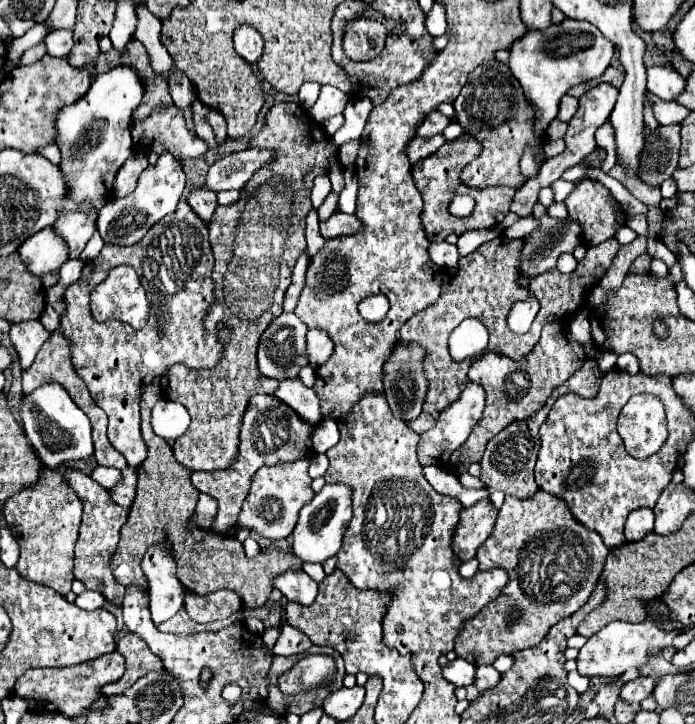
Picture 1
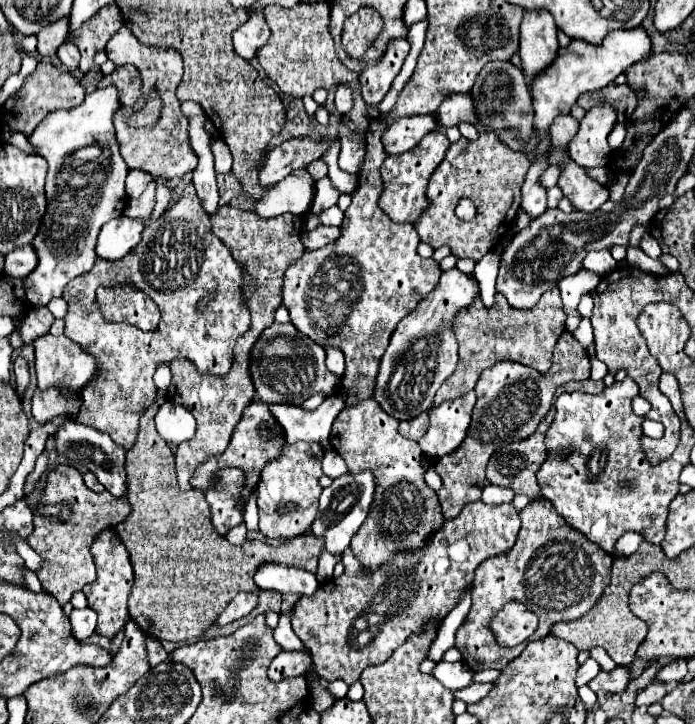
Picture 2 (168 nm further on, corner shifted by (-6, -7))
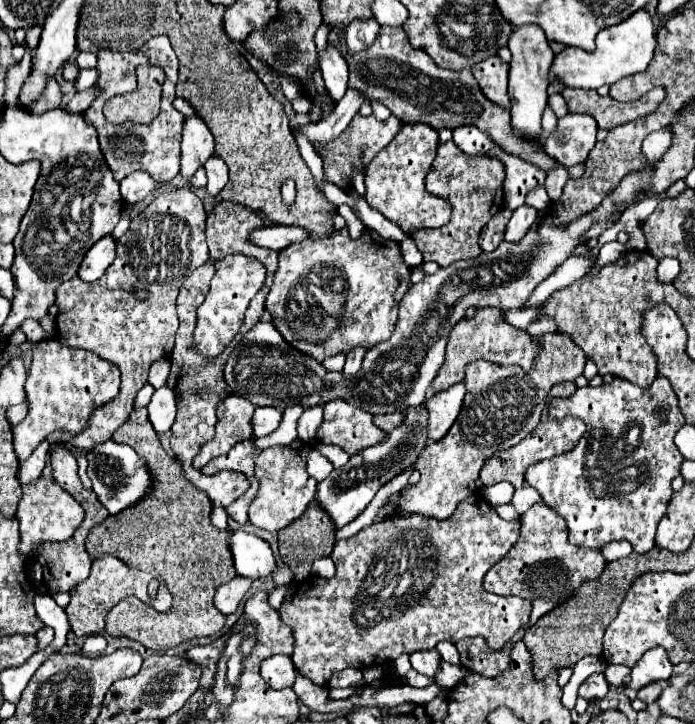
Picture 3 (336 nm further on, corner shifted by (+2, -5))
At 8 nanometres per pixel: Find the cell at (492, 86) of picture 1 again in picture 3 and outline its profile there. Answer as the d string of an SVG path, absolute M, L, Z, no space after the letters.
M497 55L489 57L477 65L473 65L473 77L477 79L481 91L489 101L501 105L503 109L511 109L511 97L507 93L507 73L509 65L501 61Z

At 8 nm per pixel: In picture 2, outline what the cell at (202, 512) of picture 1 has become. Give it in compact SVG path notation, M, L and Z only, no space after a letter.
M225 467L221 473L215 475L213 487L205 491L205 499L211 505L213 513L213 527L219 535L233 525L243 523L243 513L237 507L241 499L241 491L245 489L245 473L237 467Z

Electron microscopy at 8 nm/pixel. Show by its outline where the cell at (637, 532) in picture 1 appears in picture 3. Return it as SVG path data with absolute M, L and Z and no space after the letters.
M611 541L609 545L601 547L601 553L605 557L605 561L617 561L621 557L627 557L631 553L631 545L629 541Z

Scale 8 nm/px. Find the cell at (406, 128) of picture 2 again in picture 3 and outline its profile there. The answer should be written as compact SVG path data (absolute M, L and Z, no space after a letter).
M373 115L371 117L353 117L353 121L349 123L347 131L341 133L341 137L337 141L331 141L325 147L323 155L323 167L325 167L325 181L331 181L335 185L343 185L343 179L349 181L351 185L351 169L365 169L369 165L369 161L381 151L385 149L385 145L389 145L397 133L403 129L403 121L395 115L391 115L387 121L377 121Z

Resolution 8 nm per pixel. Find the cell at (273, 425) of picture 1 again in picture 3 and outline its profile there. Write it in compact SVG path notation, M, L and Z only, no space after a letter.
M237 395L225 397L225 401L221 401L217 407L215 439L201 447L201 451L193 459L193 467L201 469L213 457L229 453L229 449L237 445L237 441L253 439L253 425L251 425L253 411L255 407L243 397Z

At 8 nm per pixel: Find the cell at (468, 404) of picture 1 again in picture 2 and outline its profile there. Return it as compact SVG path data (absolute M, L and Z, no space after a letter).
M475 391L465 393L453 401L445 401L441 405L433 405L429 413L429 427L423 439L419 441L423 453L437 461L441 455L455 451L469 429L471 413L475 407Z

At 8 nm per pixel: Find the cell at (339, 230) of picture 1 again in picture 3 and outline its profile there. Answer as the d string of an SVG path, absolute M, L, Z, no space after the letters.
M271 225L271 227L263 227L251 233L251 241L259 247L267 247L273 251L281 251L291 243L297 241L305 241L309 239L309 231L301 229L301 227L293 227L293 225Z

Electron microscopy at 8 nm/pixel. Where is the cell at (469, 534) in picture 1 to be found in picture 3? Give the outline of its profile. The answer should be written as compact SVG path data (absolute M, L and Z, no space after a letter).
M473 493L465 501L461 501L461 505L457 505L455 513L449 519L445 519L445 521L439 521L439 519L433 519L433 517L425 517L425 515L401 515L401 517L395 517L391 521L385 519L385 521L373 523L373 525L361 529L357 535L353 535L349 539L341 539L335 545L333 553L331 553L331 559L335 561L335 567L337 567L335 577L331 577L331 579L323 579L323 577L307 577L307 579L303 579L297 585L297 589L295 589L293 601L291 603L283 603L281 609L279 609L281 621L285 621L285 625L289 625L293 629L295 651L293 651L291 659L293 659L297 671L301 671L305 677L309 677L315 685L327 685L329 677L335 671L343 671L347 667L365 669L365 667L383 663L383 659L385 659L385 663L391 663L401 653L411 653L413 649L433 649L439 641L457 643L463 637L485 637L489 649L493 649L493 651L501 649L529 621L531 605L529 605L527 599L521 599L521 597L503 597L503 595L487 593L481 587L481 581L483 581L487 569L493 567L493 563L497 563L515 545L517 539L519 539L519 521L505 521L505 519L501 519L497 515L497 511L479 493Z

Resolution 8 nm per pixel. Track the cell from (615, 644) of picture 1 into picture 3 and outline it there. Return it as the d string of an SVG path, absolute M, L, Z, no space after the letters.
M603 673L591 675L585 683L581 683L579 687L579 697L585 697L589 701L599 701L609 693L609 683L605 679Z

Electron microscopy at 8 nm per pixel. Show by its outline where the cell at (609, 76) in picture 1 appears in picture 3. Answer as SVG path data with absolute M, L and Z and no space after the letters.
M563 89L561 95L567 101L567 107L571 113L587 113L597 119L599 129L613 129L617 125L629 123L637 117L649 115L657 109L657 105L665 99L663 89L653 89L645 97L631 101L631 103L621 103L615 101L613 97L601 97L597 91L585 91L585 89Z

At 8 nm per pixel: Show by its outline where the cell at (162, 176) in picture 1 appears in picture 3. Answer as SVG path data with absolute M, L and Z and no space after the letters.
M111 235L101 237L101 241L97 241L97 245L93 245L89 249L89 253L85 255L77 275L83 281L97 281L105 273L107 265L113 263L115 247L117 247L117 239L115 237L111 237Z

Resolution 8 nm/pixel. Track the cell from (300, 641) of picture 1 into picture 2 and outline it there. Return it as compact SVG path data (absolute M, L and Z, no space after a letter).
M281 651L269 665L269 679L279 683L283 679L301 677L311 667L311 655L309 653L297 653L297 651Z

